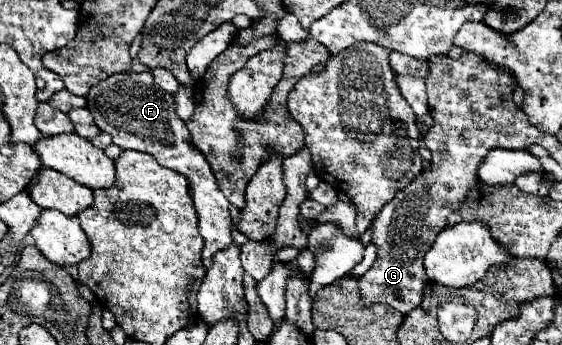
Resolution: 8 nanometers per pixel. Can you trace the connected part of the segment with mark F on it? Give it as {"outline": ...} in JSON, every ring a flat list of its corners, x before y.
{"outline":[[127,72,115,74,107,80,95,84,87,94,87,108,93,114,101,132,111,134,113,144,121,150,141,150,153,154,153,158,169,170,183,174,189,180,191,196,195,200,195,210,199,214,199,234,205,238,203,250,203,266,211,266,211,258,217,250,231,244,231,216,229,216,229,202,217,186,217,180,211,172,209,162,203,154,193,146,191,134,183,120,177,118,173,96,163,92,153,82,151,72]]}

